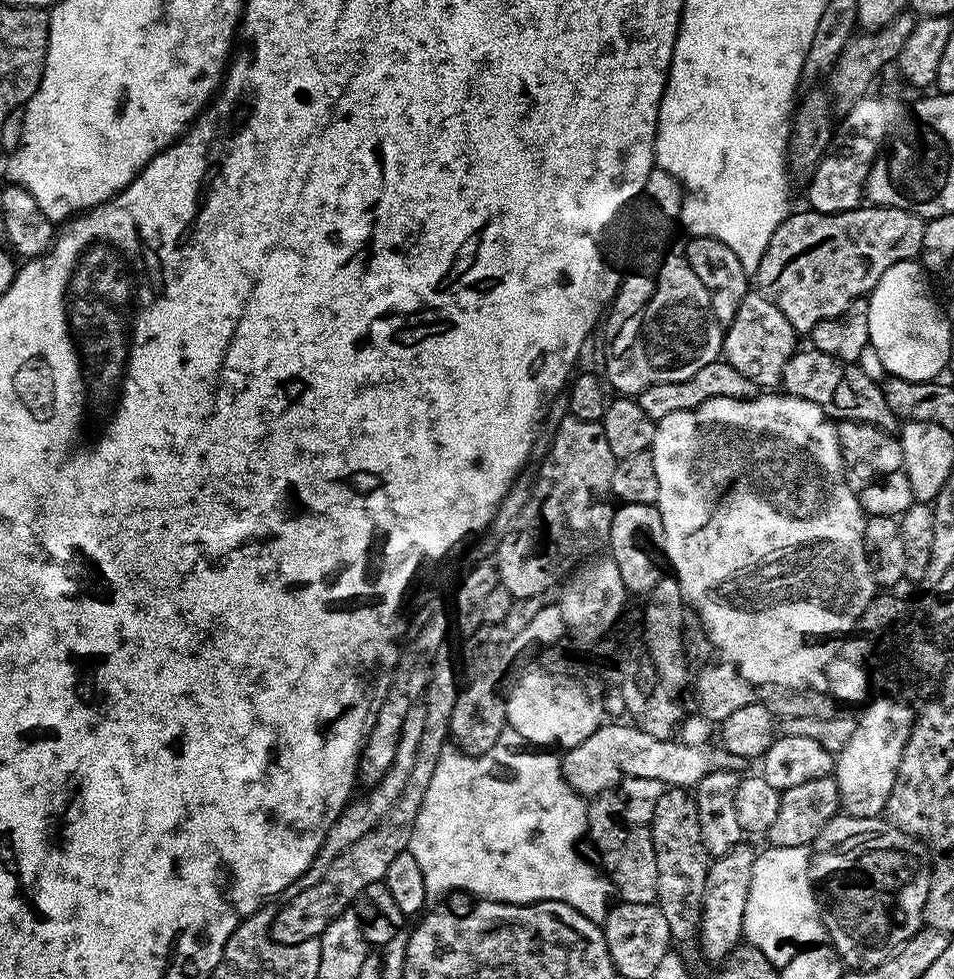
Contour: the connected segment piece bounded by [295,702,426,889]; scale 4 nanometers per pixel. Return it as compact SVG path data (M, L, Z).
M422 702L410 706L409 712L406 713L406 723L402 726L398 754L394 754L394 762L390 766L390 770L386 770L382 782L371 785L365 791L368 793L361 800L359 798L353 799L348 807L341 812L340 817L334 822L334 826L330 826L314 862L310 862L307 870L296 879L295 887L297 889L314 886L314 882L322 882L322 874L326 874L326 870L330 870L334 858L338 858L346 850L350 850L350 846L354 846L354 842L358 842L358 838L362 838L362 834L370 834L370 830L374 830L374 826L378 826L378 822L382 822L382 818L390 810L390 806L394 806L394 802L398 802L398 794L402 794L402 790L406 790L406 782L410 782L410 770L414 770L418 742L422 742L422 730L425 727L426 706Z

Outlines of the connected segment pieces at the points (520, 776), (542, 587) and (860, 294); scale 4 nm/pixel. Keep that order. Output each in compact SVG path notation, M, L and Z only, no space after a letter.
M506 730L482 754L473 756L459 750L446 750L440 756L438 767L434 769L434 778L426 790L426 799L422 801L422 810L418 810L418 822L414 822L414 834L410 834L408 851L414 854L418 866L422 866L422 878L426 878L426 890L429 897L444 898L449 894L467 892L473 898L506 902L507 904L533 904L539 900L557 900L574 906L586 918L602 922L608 916L610 899L614 892L613 885L580 853L580 839L588 833L588 804L585 797L572 789L564 780L564 771L560 765L561 757L555 751L545 750L540 746L529 746L517 732Z
M565 415L559 421L552 445L540 464L540 477L531 485L526 506L515 521L513 532L499 537L494 549L494 563L500 583L510 590L513 601L525 600L531 596L544 596L555 589L578 564L597 555L607 545L614 511L612 479L616 459L610 454L603 423L586 422L582 418Z
M861 206L845 212L793 211L778 230L774 230L774 238L770 238L770 246L766 246L755 274L755 287L761 296L786 314L797 334L811 333L818 321L834 318L845 312L855 300L867 297L878 278L882 278L894 262L916 260L924 252L925 223L923 216L879 206Z

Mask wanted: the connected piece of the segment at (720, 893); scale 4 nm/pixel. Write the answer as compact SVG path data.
M740 843L730 854L717 856L708 865L704 909L700 915L698 941L708 960L723 961L728 953L741 941L744 935L746 898L750 898L750 878L754 878L754 862L757 853Z

